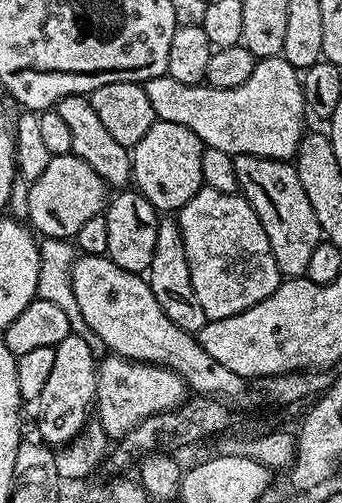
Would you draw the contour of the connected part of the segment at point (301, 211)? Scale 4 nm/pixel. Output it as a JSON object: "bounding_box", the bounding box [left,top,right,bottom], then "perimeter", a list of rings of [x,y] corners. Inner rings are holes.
{"bounding_box":[234,153,324,278],"perimeter":[[[247,153],[237,154],[234,166],[241,196],[245,197],[252,211],[256,211],[260,227],[264,227],[264,235],[268,235],[276,267],[282,272],[283,278],[306,276],[312,251],[316,251],[324,238],[316,211],[312,211],[312,203],[308,203],[308,195],[304,195],[297,168],[290,161],[277,161]]]}

